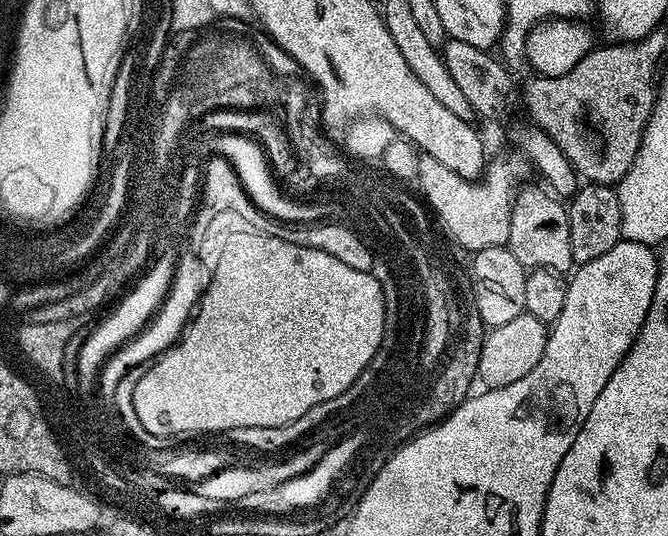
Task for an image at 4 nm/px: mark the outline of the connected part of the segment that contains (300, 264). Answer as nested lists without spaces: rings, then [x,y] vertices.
[[[257,230],[249,235],[238,235],[234,237],[233,241],[229,243],[229,246],[224,248],[223,254],[224,256],[221,257],[220,265],[217,268],[211,269],[210,286],[205,287],[204,295],[198,301],[198,307],[194,312],[194,319],[185,327],[180,339],[171,348],[161,352],[159,356],[151,361],[148,371],[146,371],[141,382],[134,389],[134,412],[137,414],[138,421],[141,422],[142,428],[155,436],[171,438],[171,436],[180,436],[183,432],[219,432],[219,434],[225,434],[232,428],[253,428],[254,426],[273,428],[274,426],[282,426],[283,424],[294,422],[298,418],[302,418],[302,414],[306,414],[306,410],[314,410],[314,406],[318,406],[319,403],[327,402],[330,398],[338,398],[340,394],[346,391],[358,379],[359,375],[366,370],[367,364],[374,358],[374,354],[384,337],[384,298],[379,282],[370,274],[366,274],[362,270],[354,270],[346,262],[342,262],[338,258],[326,254],[324,249],[305,248],[304,246],[298,246],[290,242],[282,242],[282,238],[278,238],[274,234],[263,236],[263,231]]]

